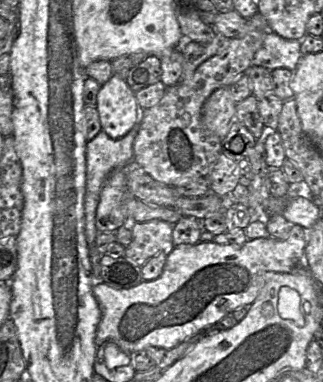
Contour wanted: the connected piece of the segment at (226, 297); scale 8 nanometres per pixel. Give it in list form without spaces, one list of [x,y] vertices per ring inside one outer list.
[[[292,224],[285,240],[271,236],[248,240],[242,245],[222,245],[215,242],[180,244],[167,255],[162,274],[155,280],[142,280],[129,289],[115,289],[102,280],[94,281],[92,292],[98,301],[102,317],[97,327],[96,346],[113,342],[121,350],[134,355],[148,347],[170,349],[185,340],[207,331],[223,317],[242,306],[250,306],[265,284],[265,273],[288,273],[304,265],[304,249],[307,232],[301,226]]]

